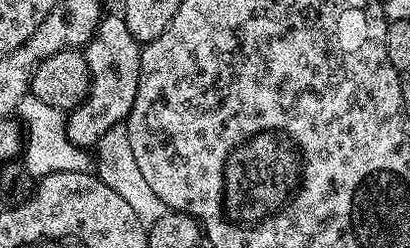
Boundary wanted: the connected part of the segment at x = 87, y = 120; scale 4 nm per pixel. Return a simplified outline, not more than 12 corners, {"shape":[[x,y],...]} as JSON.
{"shape":[[106,16],[84,53],[90,95],[66,114],[72,144],[94,148],[130,115],[142,46]]}

